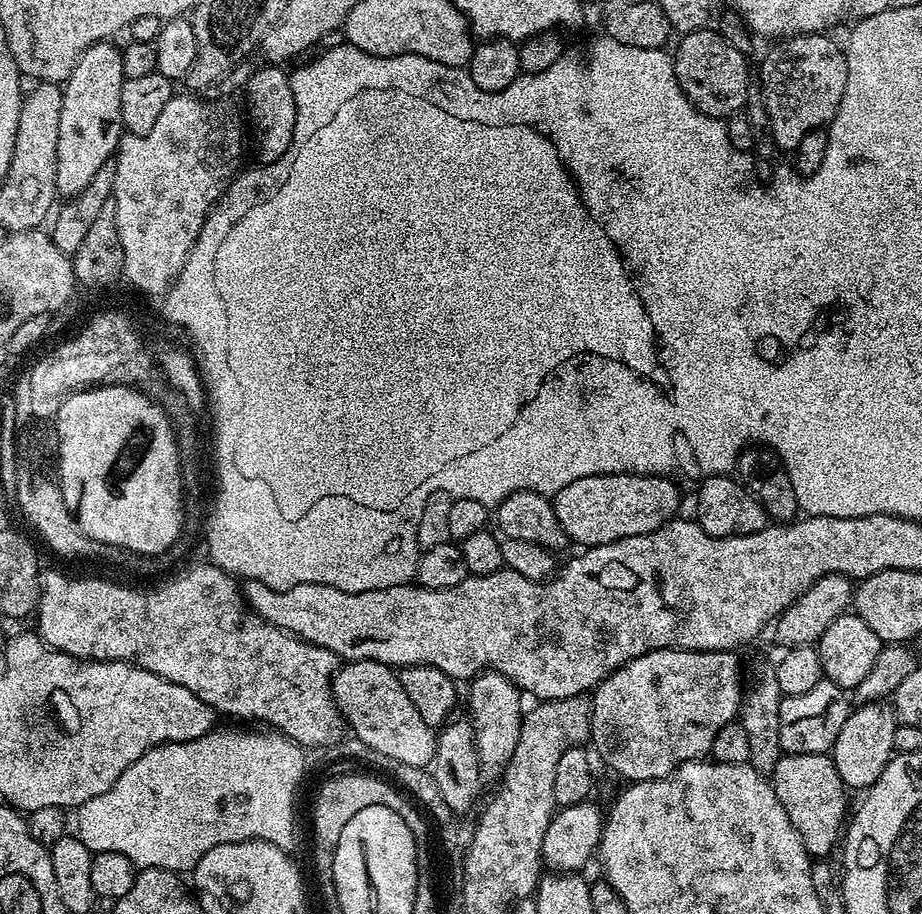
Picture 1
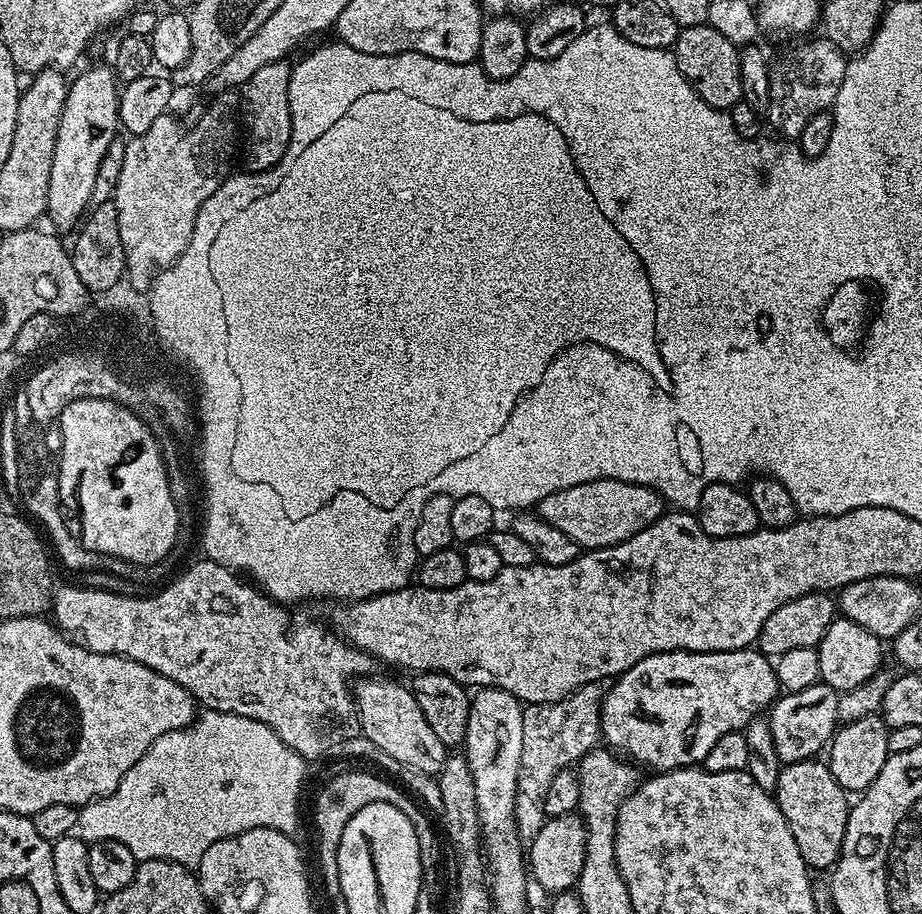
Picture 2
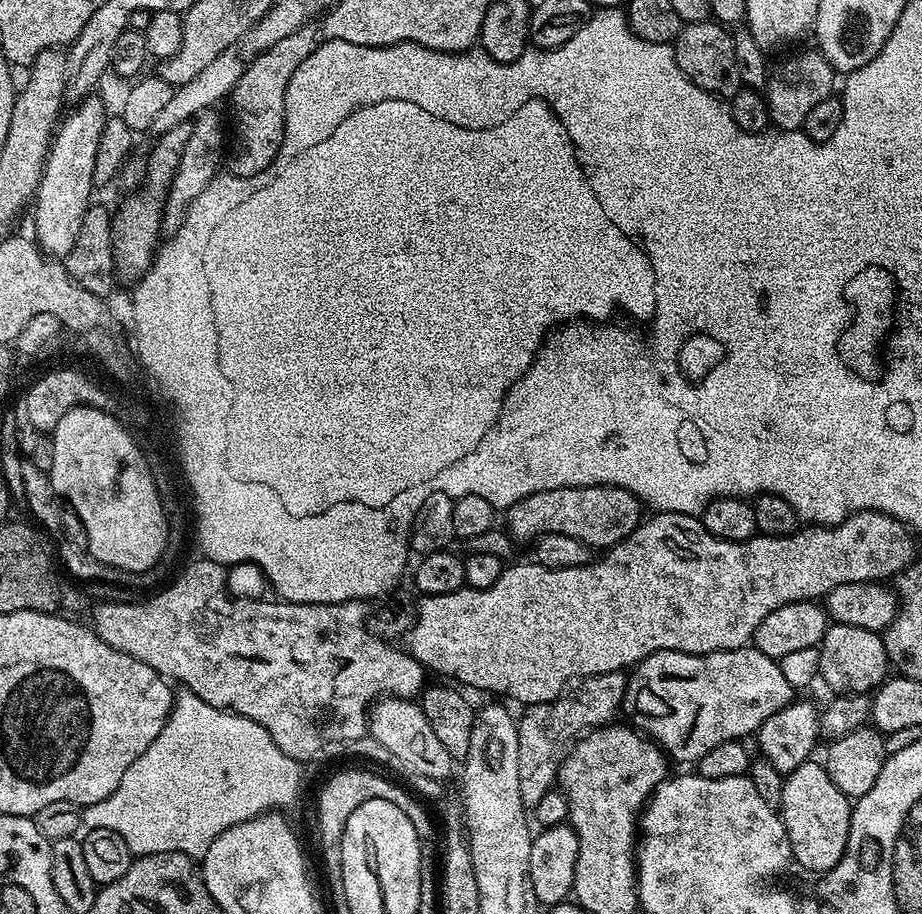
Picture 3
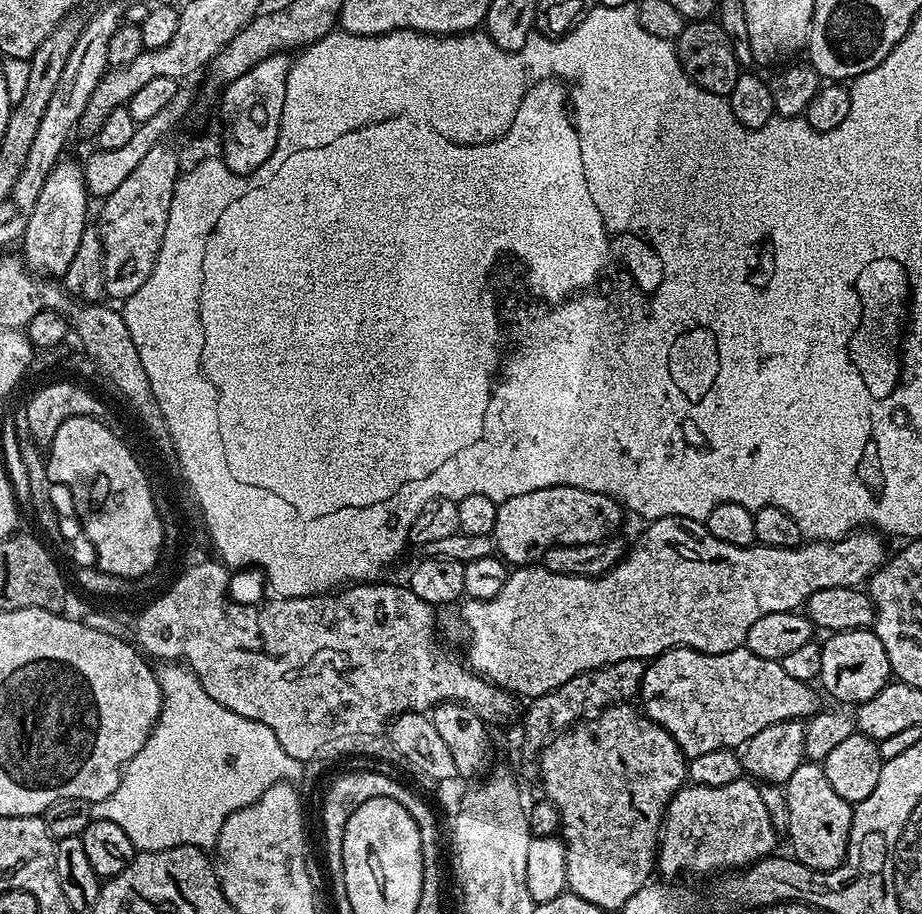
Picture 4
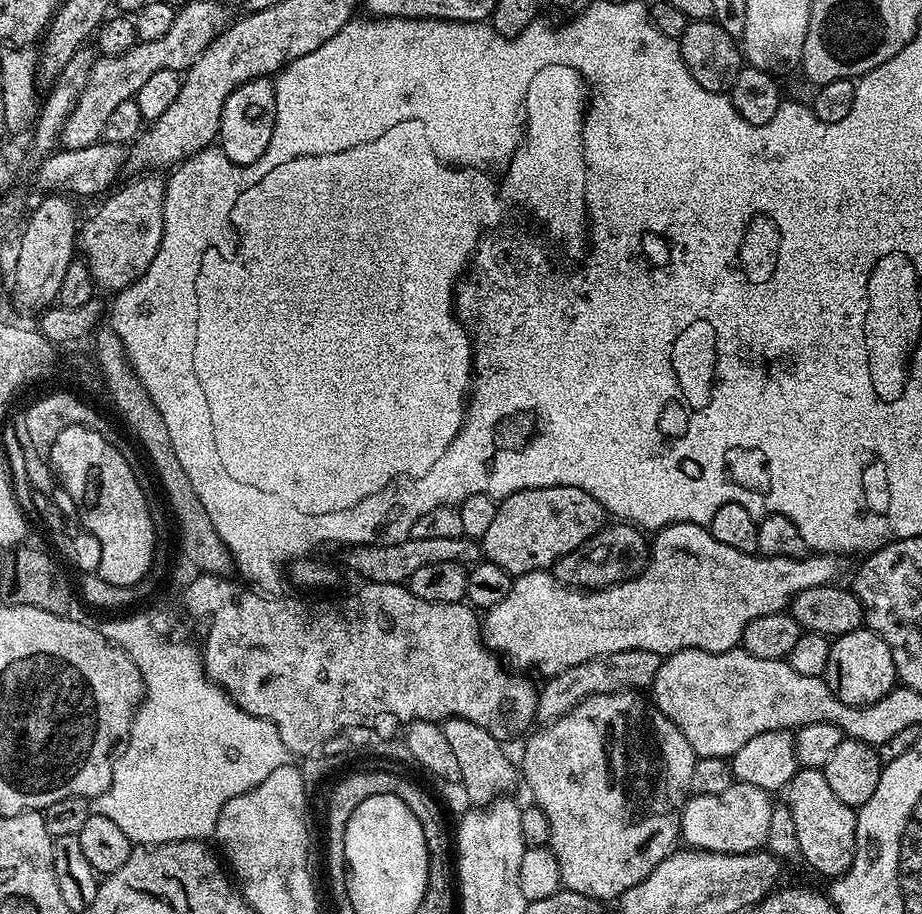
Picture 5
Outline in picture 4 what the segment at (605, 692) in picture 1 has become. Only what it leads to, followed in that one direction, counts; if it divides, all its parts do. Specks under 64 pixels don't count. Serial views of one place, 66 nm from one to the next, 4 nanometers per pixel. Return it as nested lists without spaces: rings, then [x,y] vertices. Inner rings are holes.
[[[746,647],[735,648],[726,654],[714,654],[713,656],[705,652],[695,652],[693,648],[669,648],[668,651],[661,652],[645,667],[638,700],[641,700],[639,703],[642,705],[644,715],[649,716],[658,726],[662,726],[667,730],[674,738],[674,742],[678,742],[678,746],[684,751],[685,757],[691,758],[698,754],[707,754],[709,750],[718,750],[719,748],[739,749],[747,744],[750,738],[754,738],[754,734],[758,734],[758,730],[766,730],[766,726],[774,726],[779,720],[804,720],[813,716],[822,704],[822,701],[816,697],[815,691],[817,692],[817,689],[812,684],[798,682],[798,678],[790,678],[790,674],[786,674],[786,670],[782,670],[779,660],[758,658],[758,654],[754,654]]]

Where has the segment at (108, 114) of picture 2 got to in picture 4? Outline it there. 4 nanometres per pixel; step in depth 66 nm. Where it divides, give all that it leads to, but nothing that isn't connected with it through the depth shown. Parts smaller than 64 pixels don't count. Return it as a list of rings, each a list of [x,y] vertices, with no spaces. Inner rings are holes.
[[[61,159],[54,166],[54,170],[48,173],[46,186],[42,186],[42,194],[38,194],[38,203],[34,206],[34,214],[30,214],[30,222],[26,226],[26,234],[22,241],[22,259],[29,272],[45,278],[63,278],[66,274],[66,266],[74,259],[74,253],[78,251],[78,242],[82,242],[88,220],[88,200],[90,193],[84,183],[84,170],[79,163]]]

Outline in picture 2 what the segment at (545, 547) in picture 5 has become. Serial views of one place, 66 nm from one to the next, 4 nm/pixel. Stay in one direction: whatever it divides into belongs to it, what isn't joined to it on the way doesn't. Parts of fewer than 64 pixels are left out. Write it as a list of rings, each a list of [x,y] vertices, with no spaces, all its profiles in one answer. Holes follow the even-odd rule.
[[[595,480],[594,482],[582,482],[578,486],[570,486],[566,490],[558,490],[554,494],[546,494],[538,505],[539,519],[545,520],[550,526],[558,526],[562,534],[574,538],[581,549],[609,548],[612,544],[621,544],[634,534],[646,530],[654,522],[658,522],[660,516],[665,515],[666,501],[653,488],[647,488],[641,484],[631,484],[621,480]]]

